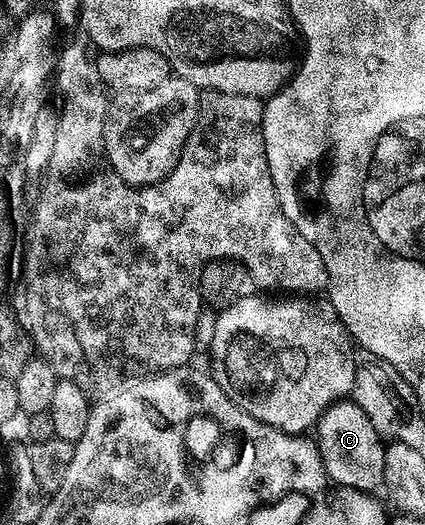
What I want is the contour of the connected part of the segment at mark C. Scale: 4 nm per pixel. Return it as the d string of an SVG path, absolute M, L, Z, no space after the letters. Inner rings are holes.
M341 401L326 408L320 420L316 422L314 442L329 480L337 488L369 493L376 493L376 490L379 492L383 488L386 443L378 429L370 425L370 417L366 417L366 413L362 413L356 403Z

